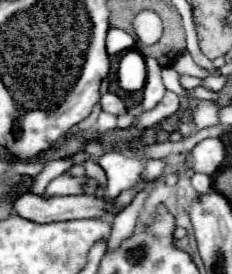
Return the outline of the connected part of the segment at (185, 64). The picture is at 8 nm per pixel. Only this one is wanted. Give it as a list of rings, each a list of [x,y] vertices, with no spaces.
[[[185,50],[185,52],[181,52],[179,56],[177,56],[177,60],[175,60],[175,70],[179,72],[179,74],[187,74],[187,76],[197,76],[198,78],[205,78],[208,76],[208,72],[203,70],[203,68],[199,68],[195,62],[193,62],[193,58],[191,58],[191,54]]]

